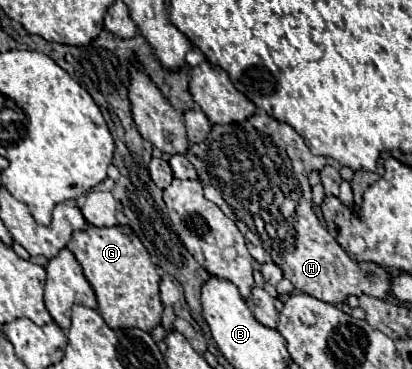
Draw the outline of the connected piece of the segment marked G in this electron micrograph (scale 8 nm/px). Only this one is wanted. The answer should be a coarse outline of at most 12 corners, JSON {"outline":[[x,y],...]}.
{"outline":[[130,226],[76,230],[110,328],[160,324],[160,276]]}

